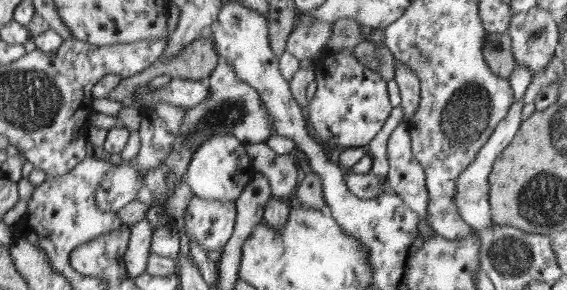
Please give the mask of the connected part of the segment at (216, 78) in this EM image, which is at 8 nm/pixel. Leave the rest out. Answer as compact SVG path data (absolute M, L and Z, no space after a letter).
M219 62L215 66L210 77L207 79L209 86L209 98L203 99L199 105L195 107L187 107L183 121L181 121L181 129L177 131L175 141L171 142L171 149L169 153L162 158L160 163L167 169L167 176L165 184L167 185L167 192L161 196L159 201L154 200L154 195L145 185L138 191L136 200L138 202L147 204L149 207L156 205L165 205L173 196L175 186L177 186L183 176L188 172L189 164L191 163L193 154L197 148L209 140L213 134L233 134L235 138L239 138L241 142L248 143L265 143L267 138L275 134L275 128L269 122L267 112L261 106L259 94L255 88L251 88L249 84L245 84L243 80L239 80L231 64L227 62Z

